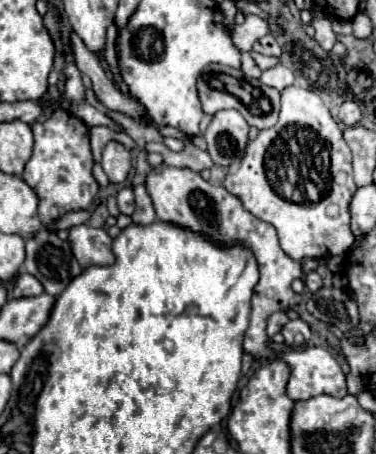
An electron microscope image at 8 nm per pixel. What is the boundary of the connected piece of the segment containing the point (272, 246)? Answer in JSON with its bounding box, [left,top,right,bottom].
[145,165,303,357]

